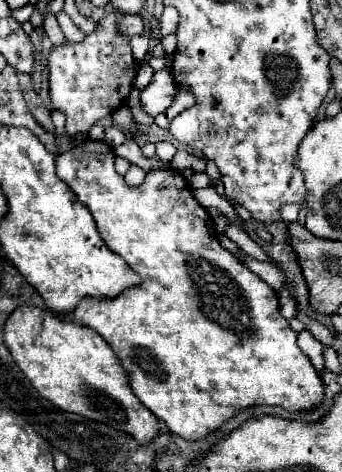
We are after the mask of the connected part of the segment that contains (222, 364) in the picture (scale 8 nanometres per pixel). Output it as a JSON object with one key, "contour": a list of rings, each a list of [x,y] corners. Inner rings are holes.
{"contour":[[[85,141],[55,159],[57,177],[91,209],[101,239],[141,277],[139,285],[119,297],[81,299],[73,323],[95,329],[109,343],[139,401],[165,421],[169,431],[185,439],[207,435],[243,407],[281,405],[299,411],[317,405],[323,397],[321,377],[299,349],[297,333],[281,317],[277,293],[219,245],[213,219],[193,197],[187,179],[177,169],[155,169],[141,185],[131,187],[115,171],[113,161],[115,153],[103,141]]]}

